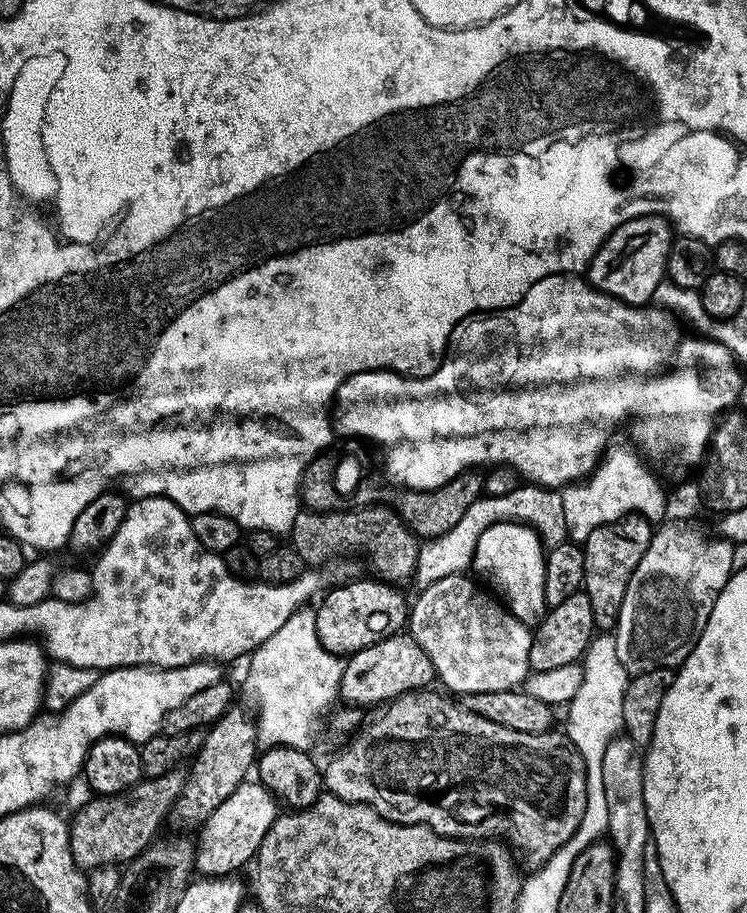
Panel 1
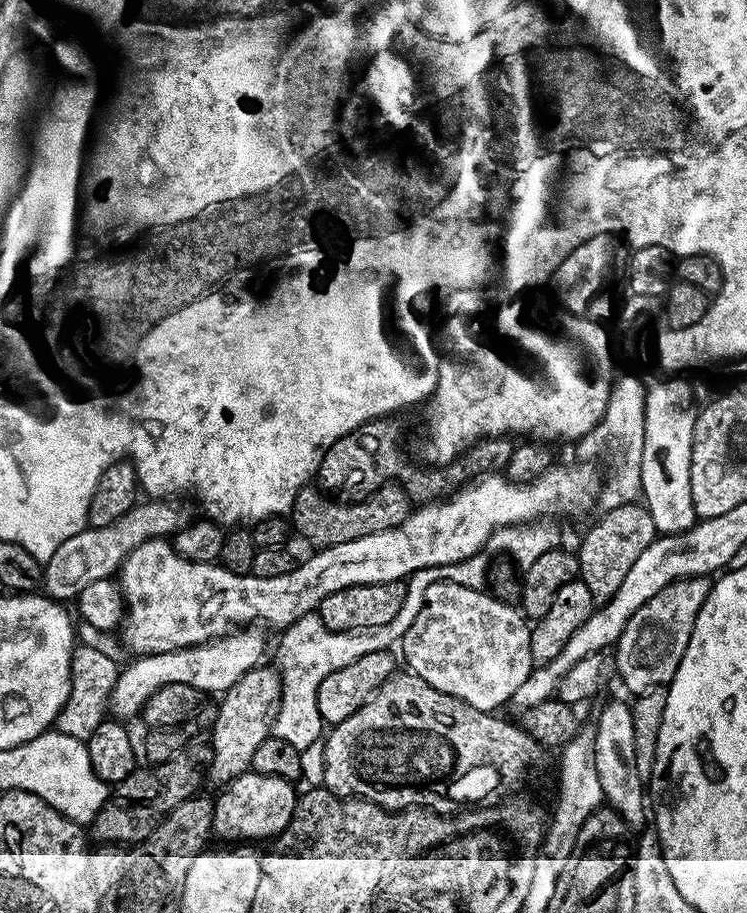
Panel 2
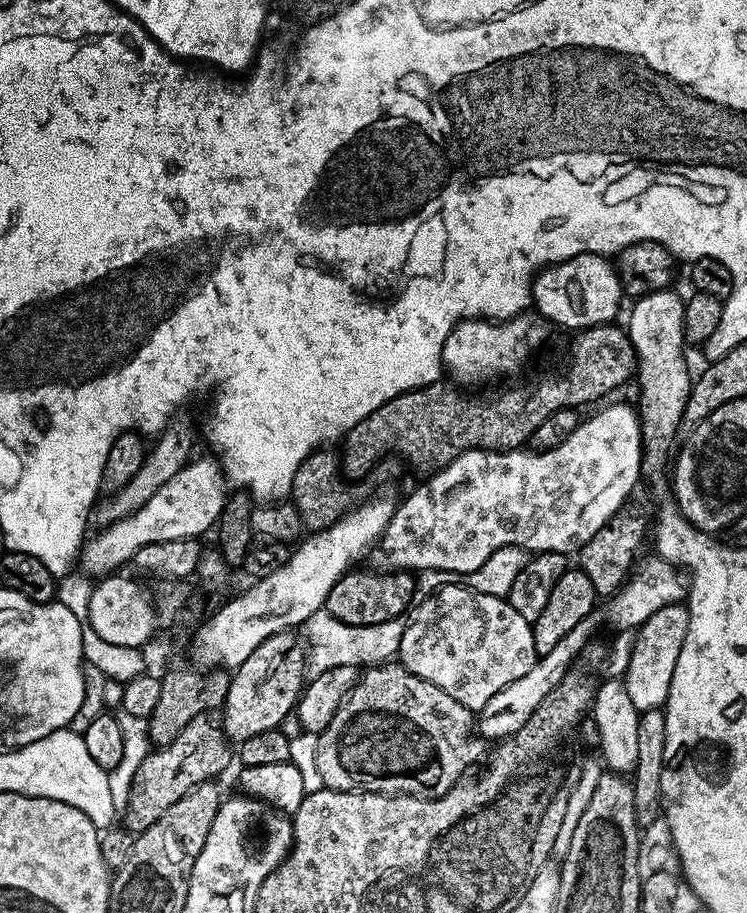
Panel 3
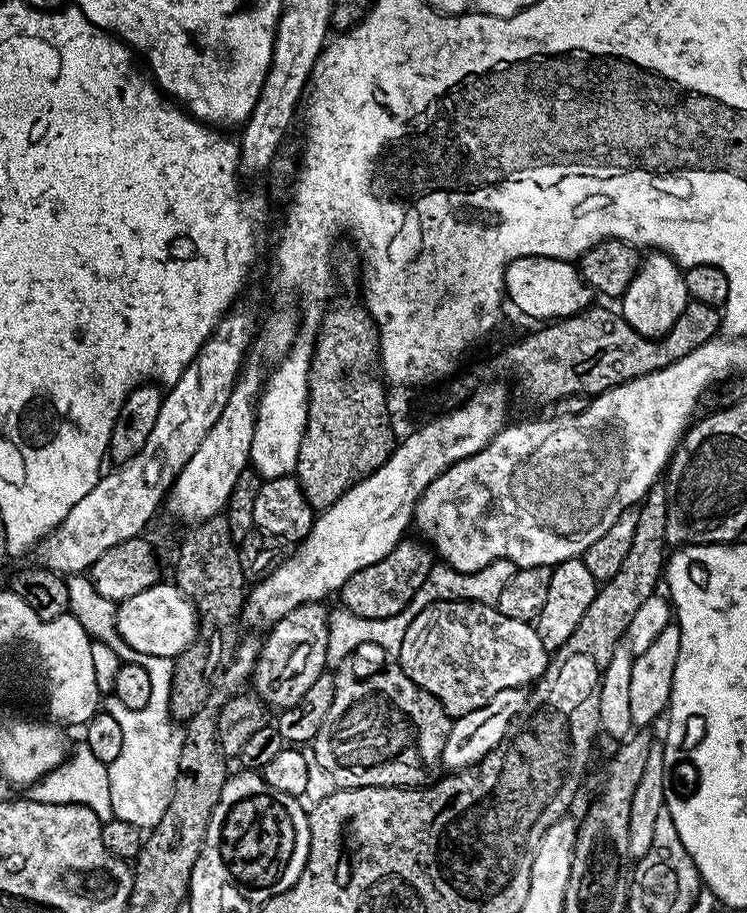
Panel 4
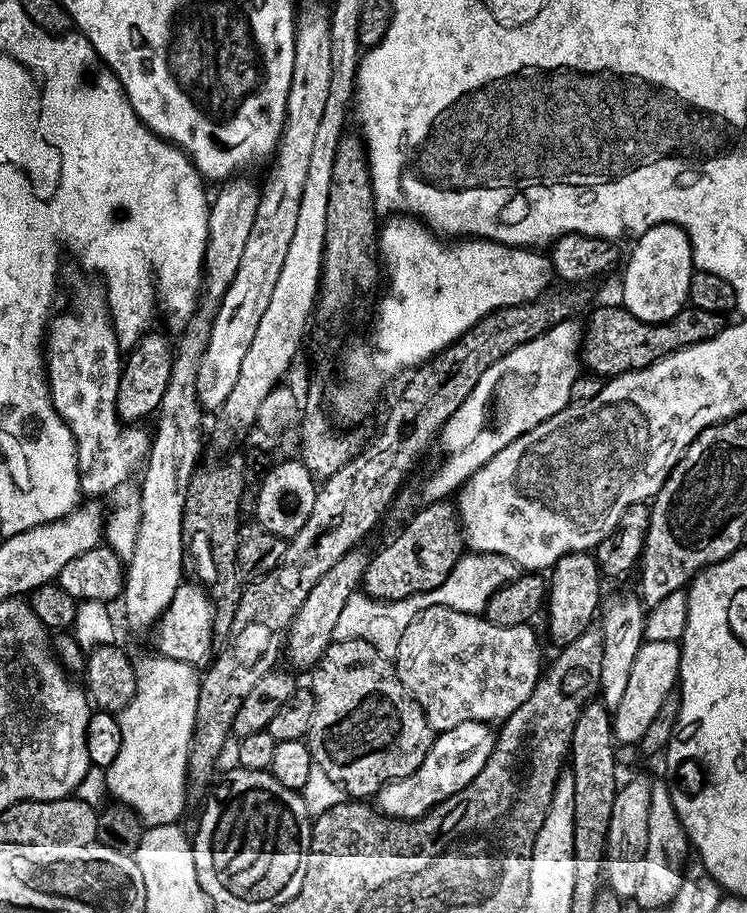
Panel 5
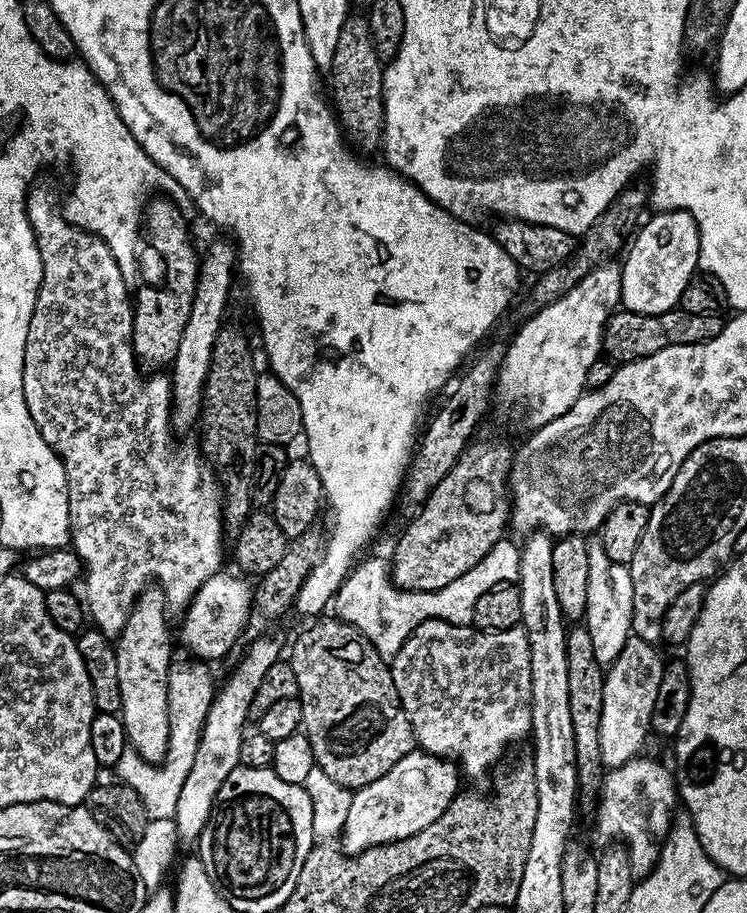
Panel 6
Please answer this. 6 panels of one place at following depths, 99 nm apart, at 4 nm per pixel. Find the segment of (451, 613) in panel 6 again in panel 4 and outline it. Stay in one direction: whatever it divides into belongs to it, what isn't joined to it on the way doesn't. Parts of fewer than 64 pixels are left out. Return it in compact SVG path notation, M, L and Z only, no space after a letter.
M495 560L490 562L490 566L482 566L482 570L477 572L456 572L449 564L436 562L433 563L426 582L422 582L418 594L414 594L414 598L410 598L406 610L402 610L390 618L358 618L343 606L336 606L336 609L333 607L328 613L329 661L345 660L347 656L363 649L360 648L363 644L373 644L374 647L381 648L381 650L376 650L383 653L385 657L399 657L402 650L402 638L406 638L406 630L410 626L410 622L414 622L414 618L418 618L418 614L422 614L422 610L426 610L426 606L439 600L473 600L495 605L498 594L502 594L506 582L510 582L510 578L514 578L516 569L516 565L511 564L509 560Z

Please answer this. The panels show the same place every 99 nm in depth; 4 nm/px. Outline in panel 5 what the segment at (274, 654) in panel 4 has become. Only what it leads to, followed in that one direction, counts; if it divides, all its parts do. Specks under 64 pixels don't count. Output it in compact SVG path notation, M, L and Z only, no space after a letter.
M362 546L352 548L342 556L318 580L317 585L310 590L305 602L299 607L298 614L295 615L291 629L288 631L288 642L286 645L287 657L292 657L293 664L298 668L310 670L315 667L322 654L333 643L335 623L338 622L342 609L346 606L346 601L350 594L357 591L364 580L366 566L371 560L371 553L366 552Z

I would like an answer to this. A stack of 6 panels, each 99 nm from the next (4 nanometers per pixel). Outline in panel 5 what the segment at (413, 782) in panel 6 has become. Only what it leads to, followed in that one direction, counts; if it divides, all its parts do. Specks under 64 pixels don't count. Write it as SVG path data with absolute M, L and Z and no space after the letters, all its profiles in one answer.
M471 720L470 722L462 722L458 726L451 727L448 731L437 733L426 758L423 759L422 765L418 766L418 770L414 774L407 775L406 778L392 780L379 789L374 798L377 809L392 819L415 820L424 816L433 806L464 789L478 776L479 771L485 766L486 760L493 752L495 744L495 731L487 721Z

